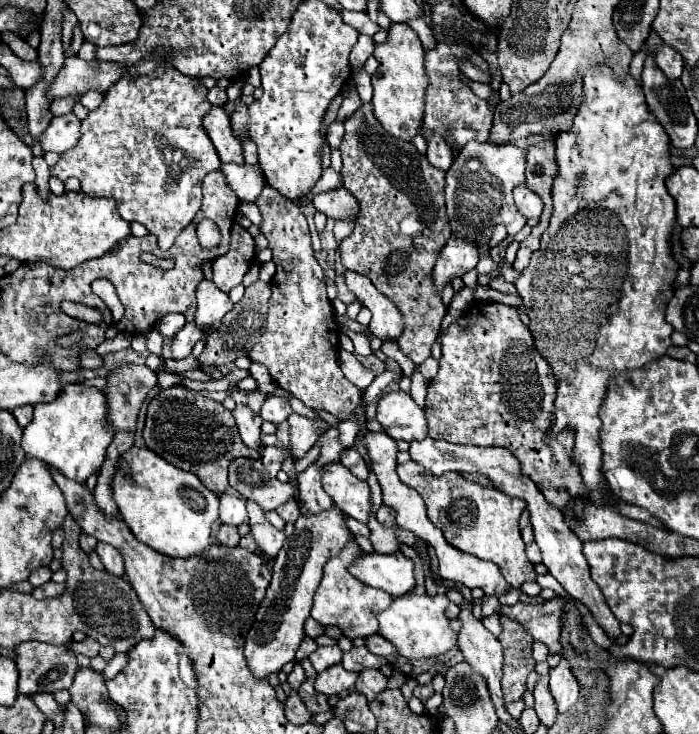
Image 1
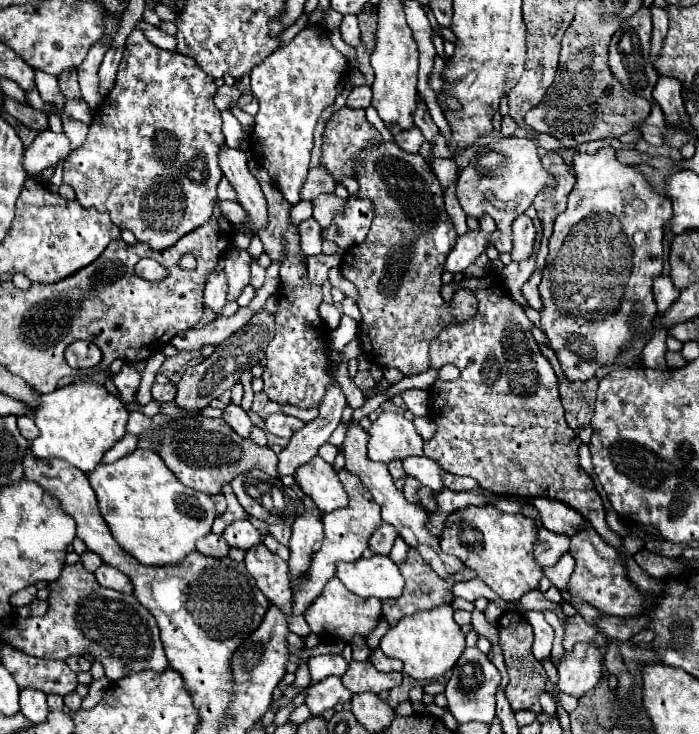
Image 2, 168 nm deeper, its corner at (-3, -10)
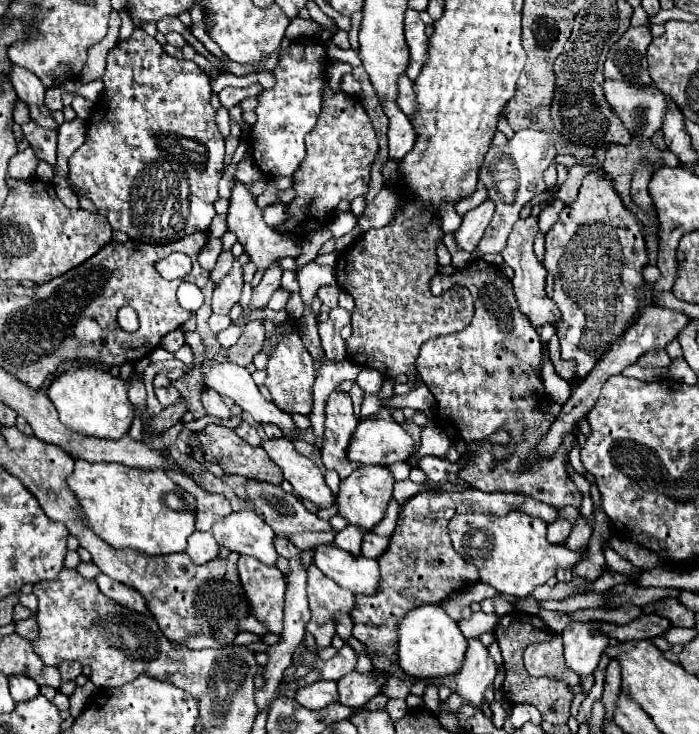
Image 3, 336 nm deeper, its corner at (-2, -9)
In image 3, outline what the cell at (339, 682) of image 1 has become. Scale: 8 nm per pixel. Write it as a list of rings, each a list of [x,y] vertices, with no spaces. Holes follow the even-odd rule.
[[[317,681],[313,685],[307,685],[303,689],[297,691],[295,699],[307,707],[307,709],[323,709],[325,705],[329,703],[335,703],[339,701],[339,695],[337,695],[337,683],[335,681]]]

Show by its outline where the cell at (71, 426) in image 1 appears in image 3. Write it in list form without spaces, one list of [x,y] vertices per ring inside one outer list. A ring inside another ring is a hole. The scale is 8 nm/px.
[[[95,367],[69,369],[59,375],[49,387],[49,399],[53,401],[61,423],[69,431],[81,435],[99,439],[121,439],[135,419],[133,405],[127,397],[127,383],[119,377],[113,377],[109,371],[101,371]],[[115,409],[119,409],[119,417],[115,415]]]

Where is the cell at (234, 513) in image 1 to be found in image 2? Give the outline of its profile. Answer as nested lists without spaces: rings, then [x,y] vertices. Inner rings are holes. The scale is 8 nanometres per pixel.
[[[250,520],[232,522],[230,526],[226,526],[222,536],[226,538],[226,542],[232,548],[240,548],[240,550],[250,550],[252,546],[260,544],[260,540],[262,540],[260,530]]]

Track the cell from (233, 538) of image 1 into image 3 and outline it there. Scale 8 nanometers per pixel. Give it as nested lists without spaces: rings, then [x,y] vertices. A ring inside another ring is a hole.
[[[195,531],[189,537],[189,545],[187,545],[187,553],[191,555],[191,559],[195,563],[207,563],[215,557],[219,557],[219,545],[215,543],[215,537],[211,535],[211,531]]]

